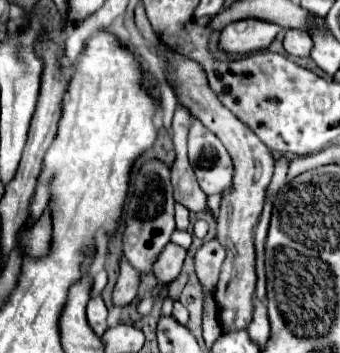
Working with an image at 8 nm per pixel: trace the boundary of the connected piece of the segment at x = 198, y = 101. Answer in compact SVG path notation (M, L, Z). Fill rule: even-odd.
M166 49L166 57L170 61L168 75L174 83L176 95L194 113L194 119L200 119L228 149L228 155L234 163L234 177L232 185L222 193L222 203L218 209L218 241L226 247L226 261L222 265L222 277L218 281L216 291L216 303L218 303L218 319L222 325L222 331L240 331L252 321L254 303L252 295L256 289L256 251L254 251L254 227L258 223L258 217L262 213L266 189L272 179L274 171L274 157L266 149L266 145L250 131L246 125L240 125L240 121L226 111L226 107L214 97L214 91L210 85L206 85L206 75L202 73L200 65L196 61L186 61L186 57L178 57L178 53L170 53Z

